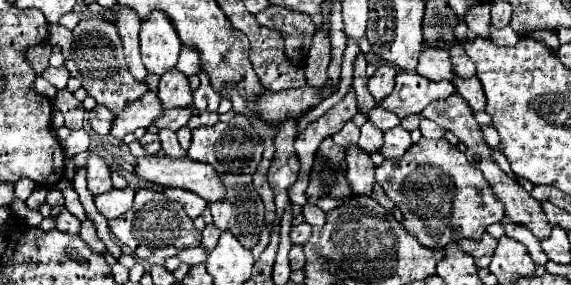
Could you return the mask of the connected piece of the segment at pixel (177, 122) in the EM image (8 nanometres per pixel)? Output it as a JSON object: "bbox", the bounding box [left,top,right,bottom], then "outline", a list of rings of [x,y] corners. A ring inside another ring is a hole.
{"bbox":[155,108,193,130],"outline":[[[173,108],[173,110],[165,110],[157,120],[155,120],[155,126],[161,130],[161,128],[169,128],[169,130],[179,130],[183,128],[189,118],[191,118],[191,112],[193,108]]]}

